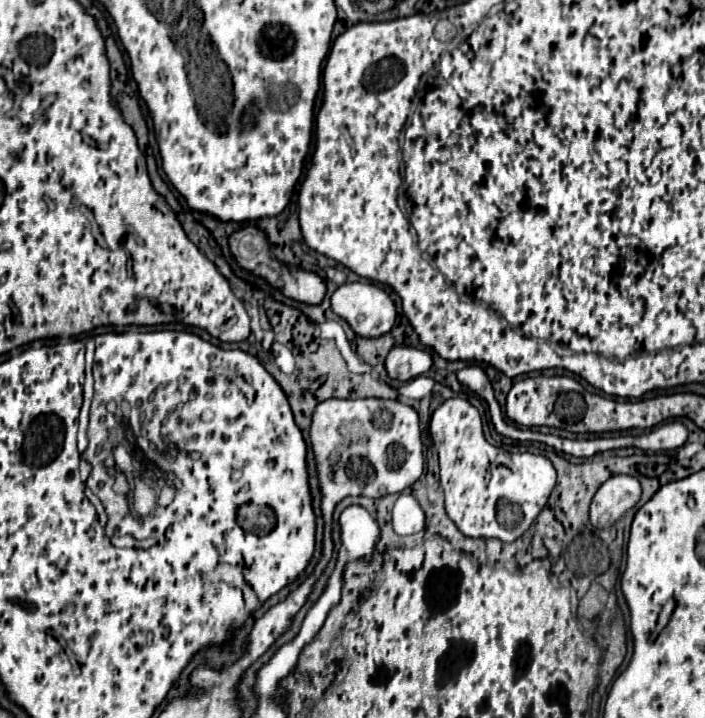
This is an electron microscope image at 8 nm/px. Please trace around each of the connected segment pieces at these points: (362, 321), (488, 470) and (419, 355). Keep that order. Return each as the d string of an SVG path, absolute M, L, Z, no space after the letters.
M347 282L339 286L335 294L331 296L331 308L337 316L347 320L349 326L363 338L379 338L387 334L393 328L395 318L397 318L395 302L391 300L391 296L383 288L371 282Z
M465 398L445 400L431 416L429 434L439 454L445 510L457 528L471 538L499 538L513 542L539 516L545 506L557 472L547 456L509 454L491 446L483 436L483 422L477 408Z
M397 344L391 348L385 360L385 368L391 378L397 380L411 380L415 376L425 374L431 368L431 354L407 344Z

